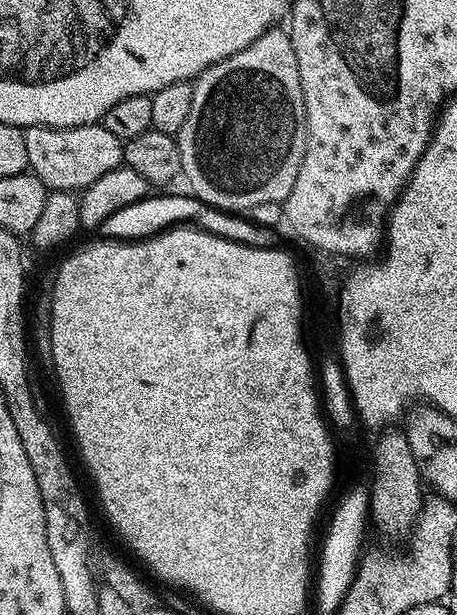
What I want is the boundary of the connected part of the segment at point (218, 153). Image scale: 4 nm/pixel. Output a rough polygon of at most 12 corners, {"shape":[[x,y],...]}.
{"shape":[[274,26],[193,84],[175,137],[210,209],[291,194],[295,46]]}

